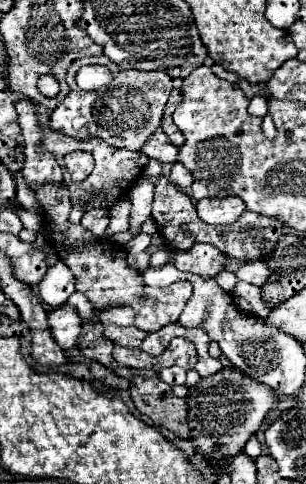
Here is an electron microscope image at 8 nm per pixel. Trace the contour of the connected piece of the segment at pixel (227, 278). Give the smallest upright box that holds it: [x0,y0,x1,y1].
[215,268,237,294]

